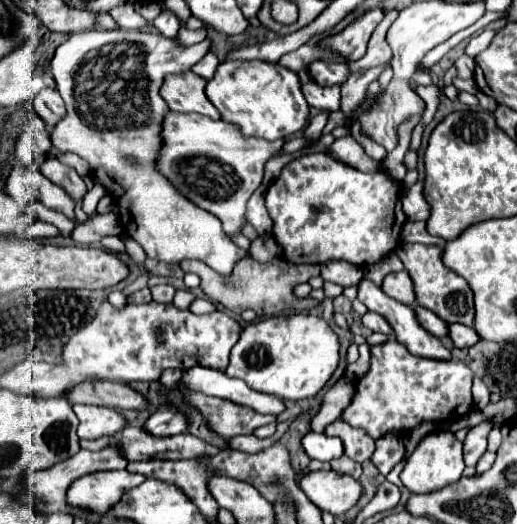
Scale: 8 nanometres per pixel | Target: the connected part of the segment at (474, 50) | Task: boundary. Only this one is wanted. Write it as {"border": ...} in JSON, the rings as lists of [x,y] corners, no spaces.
{"border":[[[485,29],[483,33],[479,33],[477,37],[473,37],[473,39],[469,41],[469,45],[467,45],[465,53],[467,53],[467,55],[471,55],[471,57],[475,57],[477,53],[481,53],[481,51],[491,43],[493,35],[495,35],[495,31],[493,31],[493,29]]]}

